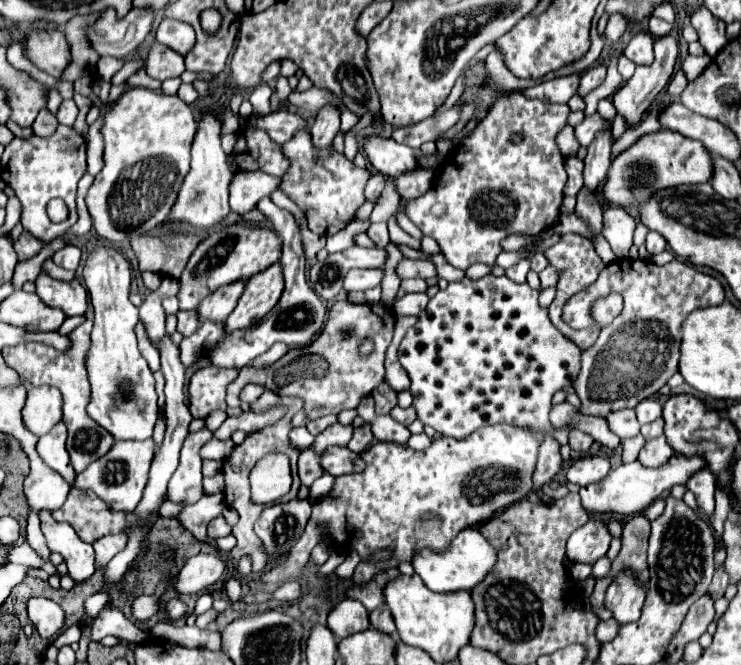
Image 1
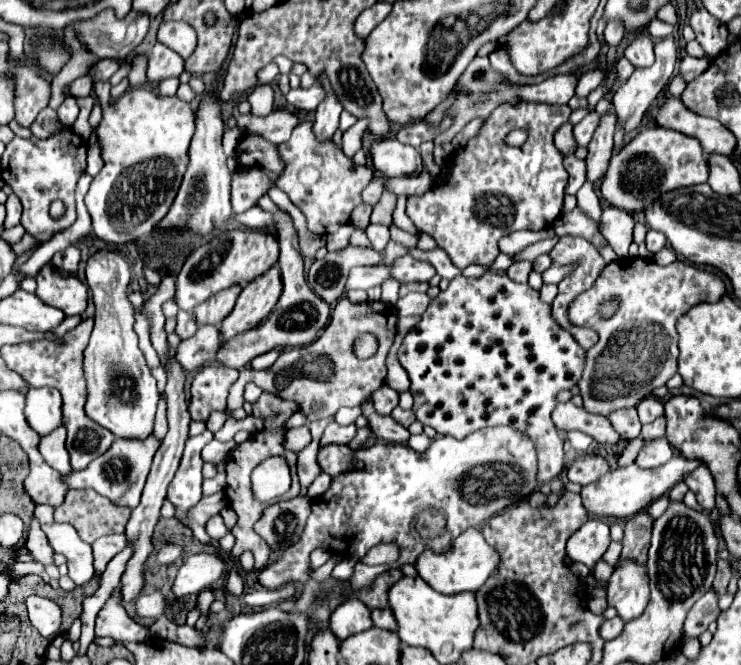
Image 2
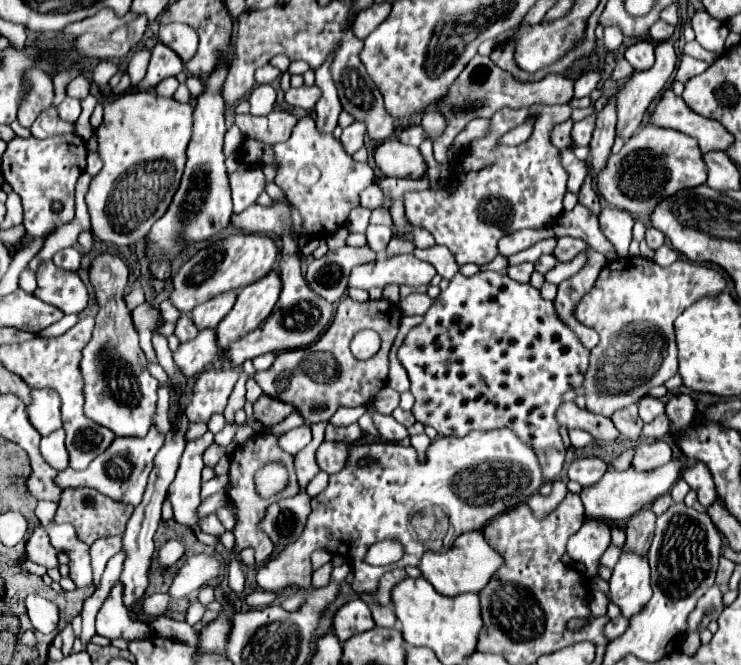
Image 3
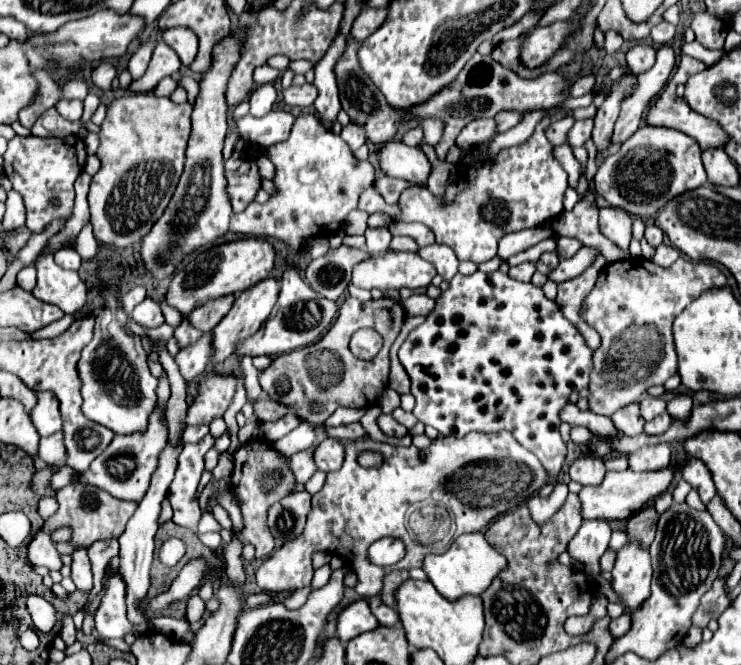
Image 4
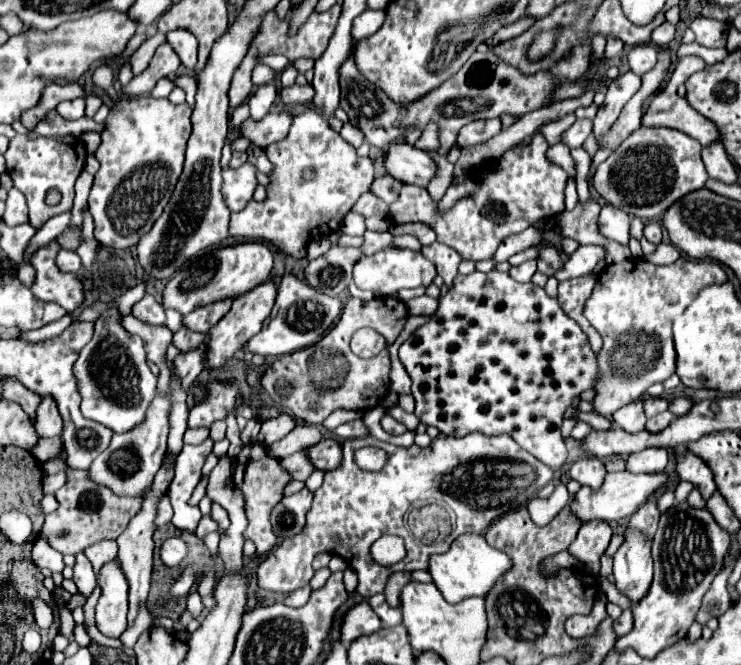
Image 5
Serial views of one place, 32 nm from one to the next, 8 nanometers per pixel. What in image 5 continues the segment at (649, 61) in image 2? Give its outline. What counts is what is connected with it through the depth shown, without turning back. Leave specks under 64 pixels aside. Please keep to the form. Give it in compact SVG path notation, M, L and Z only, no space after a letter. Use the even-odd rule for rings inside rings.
M642 44L642 46L632 48L628 54L630 70L636 72L638 76L644 76L646 72L650 72L656 66L656 56L658 56L658 52L650 44Z

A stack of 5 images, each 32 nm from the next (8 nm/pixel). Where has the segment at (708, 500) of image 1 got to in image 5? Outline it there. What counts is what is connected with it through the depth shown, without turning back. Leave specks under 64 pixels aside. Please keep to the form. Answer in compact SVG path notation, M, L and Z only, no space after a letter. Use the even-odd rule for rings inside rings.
M684 452L676 458L676 472L680 476L680 480L690 480L700 492L702 496L708 500L714 490L716 490L716 484L714 484L714 474L710 470L710 466L696 454L692 452Z

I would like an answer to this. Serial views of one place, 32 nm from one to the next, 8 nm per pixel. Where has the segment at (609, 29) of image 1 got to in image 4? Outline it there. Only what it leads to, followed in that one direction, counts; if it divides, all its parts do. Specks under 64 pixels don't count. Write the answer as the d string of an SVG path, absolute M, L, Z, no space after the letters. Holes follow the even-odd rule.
M606 32L606 44L604 44L606 54L616 54L622 48L622 44L624 40L616 32Z

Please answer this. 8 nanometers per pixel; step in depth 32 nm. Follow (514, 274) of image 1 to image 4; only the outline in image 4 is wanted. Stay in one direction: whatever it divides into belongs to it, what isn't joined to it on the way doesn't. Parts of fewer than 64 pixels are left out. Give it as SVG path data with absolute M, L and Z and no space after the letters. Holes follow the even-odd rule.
M524 262L524 264L520 264L520 266L510 268L510 278L518 280L518 282L530 282L534 270L536 270L536 264L532 264L532 262Z

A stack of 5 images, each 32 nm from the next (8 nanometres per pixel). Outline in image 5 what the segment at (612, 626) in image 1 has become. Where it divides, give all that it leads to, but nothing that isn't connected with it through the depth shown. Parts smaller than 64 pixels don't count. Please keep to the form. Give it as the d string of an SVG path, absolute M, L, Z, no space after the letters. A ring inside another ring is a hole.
M624 610L622 616L618 620L614 620L614 630L618 636L624 636L632 630L632 612L630 610Z

